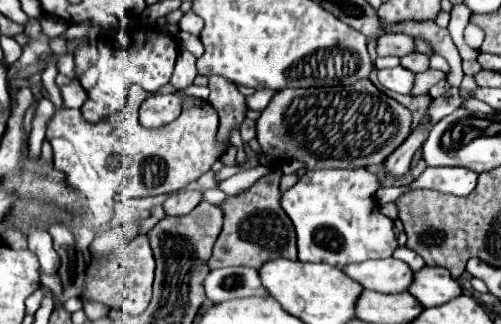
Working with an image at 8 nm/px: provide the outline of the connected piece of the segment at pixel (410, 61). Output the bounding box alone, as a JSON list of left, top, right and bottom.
[401,54,429,72]

